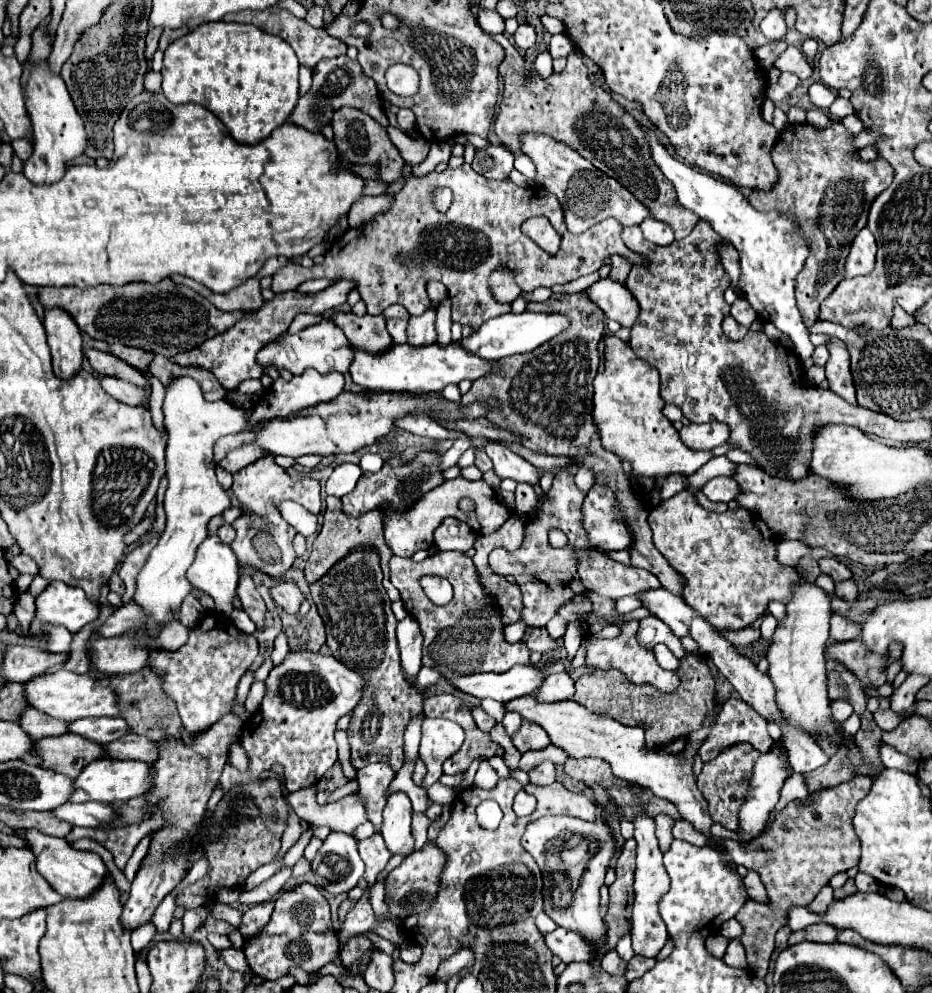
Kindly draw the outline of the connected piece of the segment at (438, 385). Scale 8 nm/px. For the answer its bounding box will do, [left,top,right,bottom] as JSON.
[349,344,491,392]

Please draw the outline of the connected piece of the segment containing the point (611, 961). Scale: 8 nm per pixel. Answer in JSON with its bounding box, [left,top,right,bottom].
[601,950,627,976]

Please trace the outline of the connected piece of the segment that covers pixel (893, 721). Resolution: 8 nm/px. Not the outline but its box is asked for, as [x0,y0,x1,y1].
[873,706,915,731]

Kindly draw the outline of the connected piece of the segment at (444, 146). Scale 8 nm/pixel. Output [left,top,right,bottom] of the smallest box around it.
[413,142,451,176]

